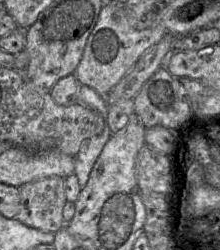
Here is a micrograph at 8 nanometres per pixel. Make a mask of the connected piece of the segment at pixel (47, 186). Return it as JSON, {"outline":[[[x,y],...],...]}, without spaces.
{"outline":[[[51,176],[23,184],[20,190],[20,211],[16,219],[28,227],[56,233],[63,227],[63,208],[66,204],[65,178]]]}

